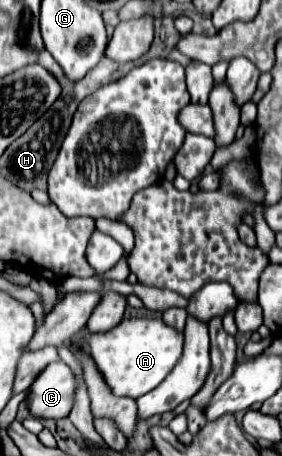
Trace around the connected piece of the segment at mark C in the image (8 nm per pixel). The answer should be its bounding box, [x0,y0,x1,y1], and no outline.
[28,361,76,419]

